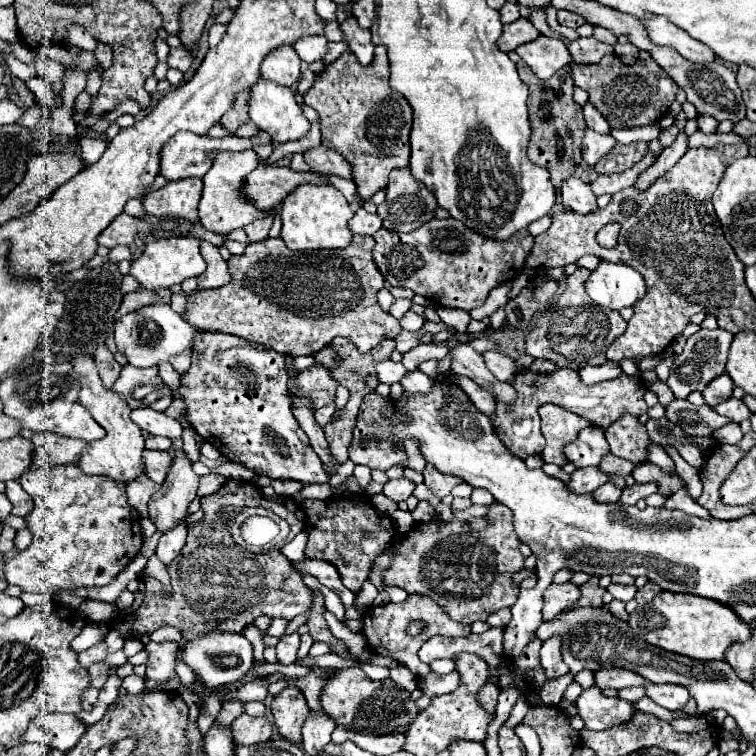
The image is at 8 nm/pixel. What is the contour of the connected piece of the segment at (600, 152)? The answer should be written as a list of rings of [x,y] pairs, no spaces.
[[[591,129],[585,131],[583,137],[583,159],[593,167],[601,157],[605,157],[615,145],[615,139],[611,135],[599,135]]]

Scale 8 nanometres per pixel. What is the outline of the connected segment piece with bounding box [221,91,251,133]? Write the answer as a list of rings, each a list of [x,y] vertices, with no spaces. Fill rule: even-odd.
[[[249,91],[239,93],[233,109],[229,113],[225,113],[225,117],[221,117],[221,125],[225,125],[231,133],[235,133],[237,127],[241,127],[243,123],[249,121],[249,99],[251,99]]]

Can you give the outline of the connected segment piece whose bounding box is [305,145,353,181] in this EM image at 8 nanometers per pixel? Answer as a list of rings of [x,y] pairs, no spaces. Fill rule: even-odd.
[[[325,145],[307,151],[307,153],[305,153],[305,161],[311,165],[311,169],[313,169],[315,173],[337,175],[337,177],[343,177],[343,179],[347,179],[347,181],[353,181],[351,165],[345,161],[345,157],[339,155],[337,151],[327,149]]]

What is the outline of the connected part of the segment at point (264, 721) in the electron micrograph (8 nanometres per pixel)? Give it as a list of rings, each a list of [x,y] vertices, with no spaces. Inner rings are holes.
[[[241,715],[231,723],[233,739],[237,745],[257,745],[265,743],[273,735],[273,723],[267,717],[251,717]]]

